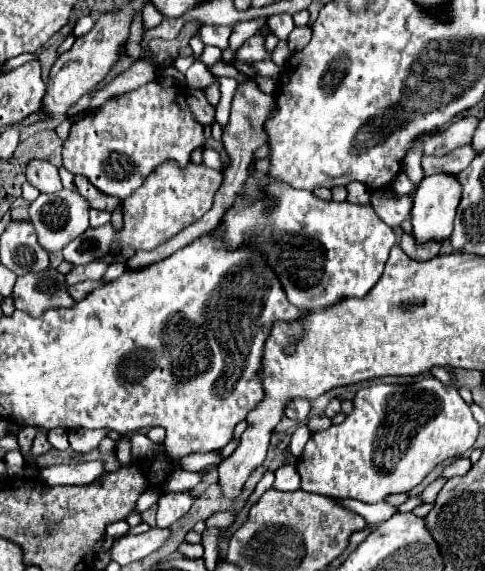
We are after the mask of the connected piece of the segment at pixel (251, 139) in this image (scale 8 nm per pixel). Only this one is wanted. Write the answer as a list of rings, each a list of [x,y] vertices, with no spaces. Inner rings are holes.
[[[248,81],[244,85],[238,85],[236,89],[236,95],[234,95],[234,101],[232,101],[232,111],[230,111],[230,121],[222,133],[222,143],[224,143],[224,149],[230,157],[230,167],[228,171],[224,171],[224,183],[222,187],[218,189],[216,197],[214,197],[214,205],[212,209],[208,211],[208,215],[204,215],[204,219],[198,219],[196,223],[192,223],[190,227],[186,227],[184,231],[180,231],[178,235],[174,235],[172,239],[168,239],[168,243],[162,243],[160,247],[152,249],[152,251],[142,251],[142,253],[136,253],[130,261],[128,261],[128,269],[144,269],[146,265],[154,265],[166,257],[170,257],[172,253],[176,253],[178,249],[190,245],[192,241],[196,241],[198,237],[206,235],[208,231],[212,231],[218,223],[220,223],[220,217],[224,215],[224,211],[232,205],[232,199],[234,195],[242,189],[242,183],[246,181],[246,171],[250,167],[250,161],[252,161],[252,155],[258,147],[262,145],[268,145],[268,133],[264,131],[264,123],[266,119],[270,119],[270,113],[276,111],[276,97],[274,95],[268,95],[264,91],[260,91],[256,87],[254,81]]]

